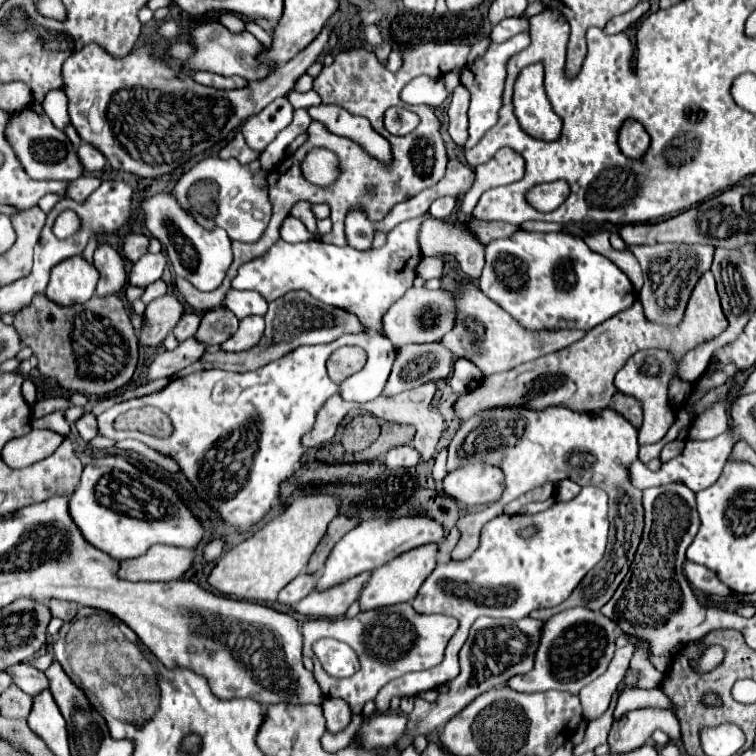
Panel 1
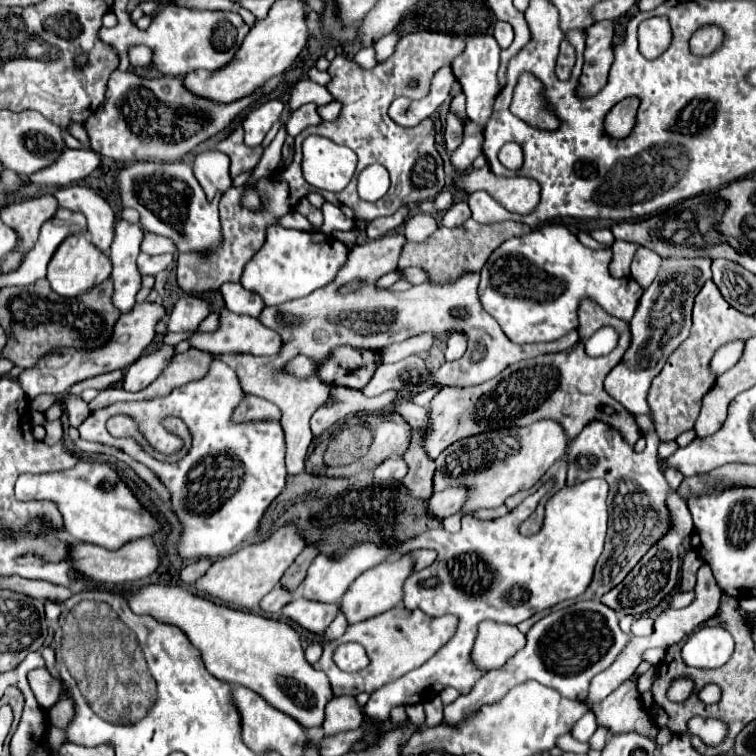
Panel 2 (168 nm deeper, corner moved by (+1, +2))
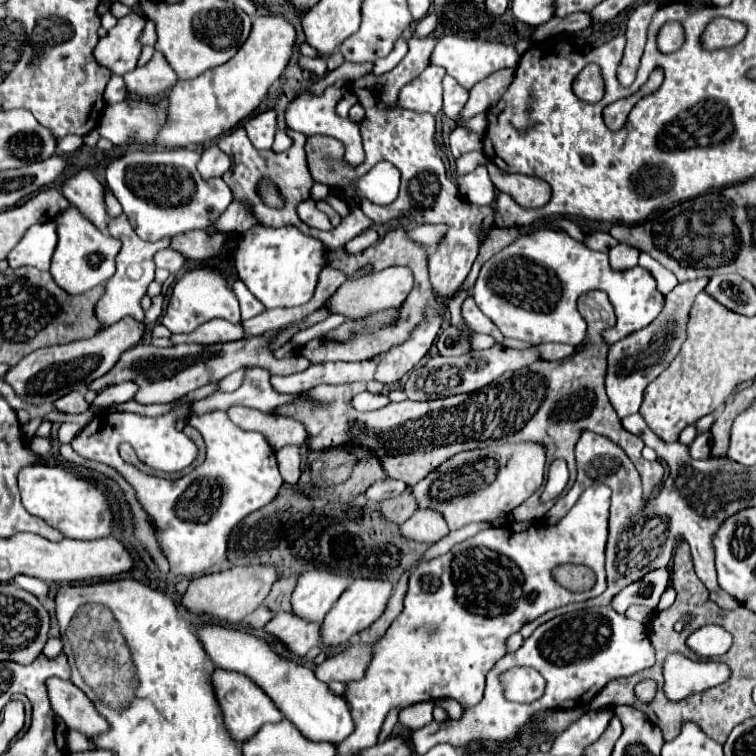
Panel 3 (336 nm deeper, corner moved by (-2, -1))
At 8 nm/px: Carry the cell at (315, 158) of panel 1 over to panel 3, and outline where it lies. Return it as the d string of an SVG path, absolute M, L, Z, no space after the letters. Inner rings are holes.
M340 80L340 84L332 84L328 86L322 94L312 94L312 92L300 92L286 108L284 116L286 116L286 126L290 130L302 132L302 134L326 134L326 136L334 136L338 140L342 140L345 153L344 160L352 166L358 166L364 160L364 148L362 148L362 138L360 138L360 124L354 122L352 118L340 118L334 108L338 104L338 100L344 96L346 88L350 88L348 80Z

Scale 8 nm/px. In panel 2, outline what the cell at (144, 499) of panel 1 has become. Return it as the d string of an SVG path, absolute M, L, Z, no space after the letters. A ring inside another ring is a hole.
M79 461L73 469L45 473L45 475L21 475L15 485L15 497L19 501L51 499L59 505L65 519L65 531L75 543L91 543L105 549L121 549L127 541L141 537L153 537L161 531L161 523L141 505L135 493L121 481L115 467L99 461Z

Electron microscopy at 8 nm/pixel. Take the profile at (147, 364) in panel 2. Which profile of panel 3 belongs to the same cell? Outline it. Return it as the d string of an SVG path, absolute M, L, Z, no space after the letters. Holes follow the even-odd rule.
M122 382L118 386L110 386L110 388L104 388L102 392L98 392L98 396L94 398L94 402L90 406L96 406L96 408L112 408L114 404L120 404L120 402L128 402L134 398L138 386L134 382Z

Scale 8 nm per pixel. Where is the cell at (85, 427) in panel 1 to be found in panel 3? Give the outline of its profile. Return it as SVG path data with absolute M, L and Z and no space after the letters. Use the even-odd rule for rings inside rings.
M78 390L62 396L60 400L54 402L54 406L64 414L78 414L78 412L84 412L90 408L90 404L84 400L84 396Z

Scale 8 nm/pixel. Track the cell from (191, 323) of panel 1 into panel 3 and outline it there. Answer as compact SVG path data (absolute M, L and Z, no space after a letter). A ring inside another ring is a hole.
M198 266L190 272L186 272L174 284L172 296L168 300L168 308L162 314L160 322L170 332L186 332L188 334L212 318L224 318L232 324L238 324L240 322L240 304L238 304L238 298L234 296L234 290L228 286L226 276L220 270L214 270L208 266Z

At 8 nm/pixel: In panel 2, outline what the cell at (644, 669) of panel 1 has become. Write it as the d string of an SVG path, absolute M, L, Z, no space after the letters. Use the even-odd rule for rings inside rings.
M633 675L623 683L623 687L615 689L609 697L591 708L597 723L605 725L609 733L637 731L647 739L655 741L657 725L651 721L651 717L641 705L641 699L637 693L637 679L639 675Z

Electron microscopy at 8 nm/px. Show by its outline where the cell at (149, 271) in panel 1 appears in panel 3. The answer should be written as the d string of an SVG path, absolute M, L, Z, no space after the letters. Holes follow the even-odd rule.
M164 248L164 250L156 252L156 256L154 256L156 268L166 268L170 272L178 272L182 268L184 260L186 258L178 250L172 250L172 248Z

